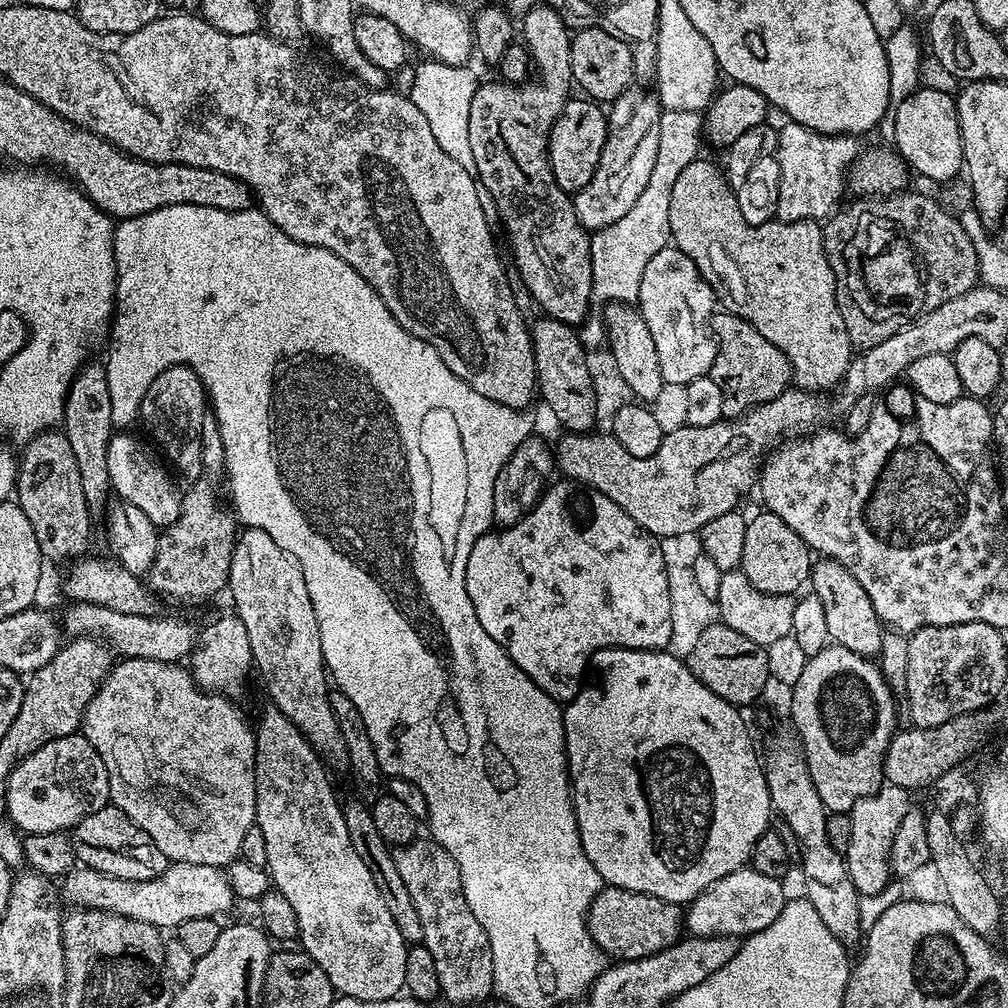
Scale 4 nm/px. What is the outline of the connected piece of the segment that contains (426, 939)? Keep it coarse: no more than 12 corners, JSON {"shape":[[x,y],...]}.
{"shape":[[431,838],[395,865],[434,957],[441,997],[495,989],[490,942],[457,863]]}

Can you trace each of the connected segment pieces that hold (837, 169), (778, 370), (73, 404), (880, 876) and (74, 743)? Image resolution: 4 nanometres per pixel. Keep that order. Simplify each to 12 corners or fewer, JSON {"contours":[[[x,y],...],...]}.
{"contours":[[[785,123],[776,219],[823,221],[862,148]],[[732,312],[712,313],[710,377],[725,417],[793,383],[786,354]],[[85,363],[64,397],[62,431],[100,514],[113,495],[114,425],[104,364]],[[885,783],[852,807],[846,863],[861,897],[893,879],[909,789]],[[83,734],[46,742],[8,775],[24,834],[67,833],[110,803]]]}

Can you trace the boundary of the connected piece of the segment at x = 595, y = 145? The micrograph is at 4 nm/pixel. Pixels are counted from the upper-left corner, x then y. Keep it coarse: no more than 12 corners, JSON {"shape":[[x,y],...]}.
{"shape":[[568,99],[548,139],[556,184],[594,178],[608,137],[605,109]]}

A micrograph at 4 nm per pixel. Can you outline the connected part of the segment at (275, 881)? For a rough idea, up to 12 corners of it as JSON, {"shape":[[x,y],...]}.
{"shape":[[265,703],[255,827],[335,991],[404,992],[406,954],[329,769]]}

